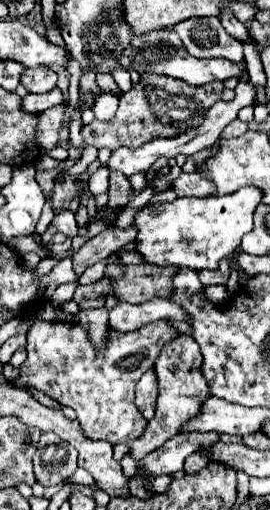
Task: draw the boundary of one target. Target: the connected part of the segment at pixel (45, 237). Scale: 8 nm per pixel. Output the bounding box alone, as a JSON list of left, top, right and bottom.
[42,210,78,258]

